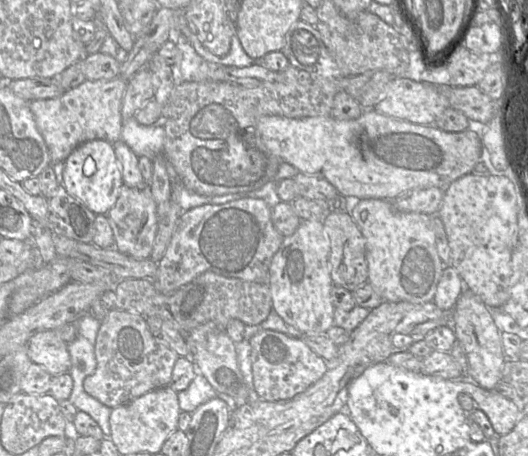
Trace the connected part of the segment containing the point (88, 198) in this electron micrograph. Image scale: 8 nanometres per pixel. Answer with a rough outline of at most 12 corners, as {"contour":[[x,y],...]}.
{"contour":[[91,140],[65,160],[63,186],[106,215],[123,185],[114,146]]}

